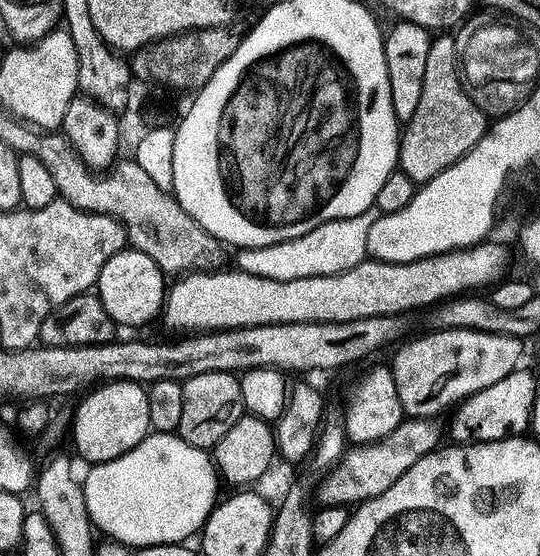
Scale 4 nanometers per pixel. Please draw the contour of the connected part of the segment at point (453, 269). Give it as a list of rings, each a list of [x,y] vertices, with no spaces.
[[[486,241],[480,247],[470,247],[467,251],[455,251],[452,255],[437,255],[434,259],[421,259],[418,263],[383,263],[380,261],[366,261],[360,263],[355,269],[347,269],[338,275],[328,275],[327,277],[307,277],[299,281],[271,281],[263,277],[255,277],[248,275],[240,269],[220,269],[218,271],[203,272],[198,271],[196,274],[187,274],[178,278],[177,283],[168,288],[165,296],[165,310],[163,312],[163,320],[173,331],[185,331],[181,333],[210,333],[221,331],[235,331],[244,327],[259,326],[283,326],[284,323],[345,323],[361,321],[363,318],[387,318],[389,315],[406,315],[411,311],[421,311],[424,307],[436,308],[438,305],[444,304],[446,301],[456,300],[458,297],[468,296],[470,293],[477,293],[480,287],[492,288],[494,285],[500,284],[506,278],[505,270],[509,267],[509,251],[505,247],[500,247],[494,241]]]

